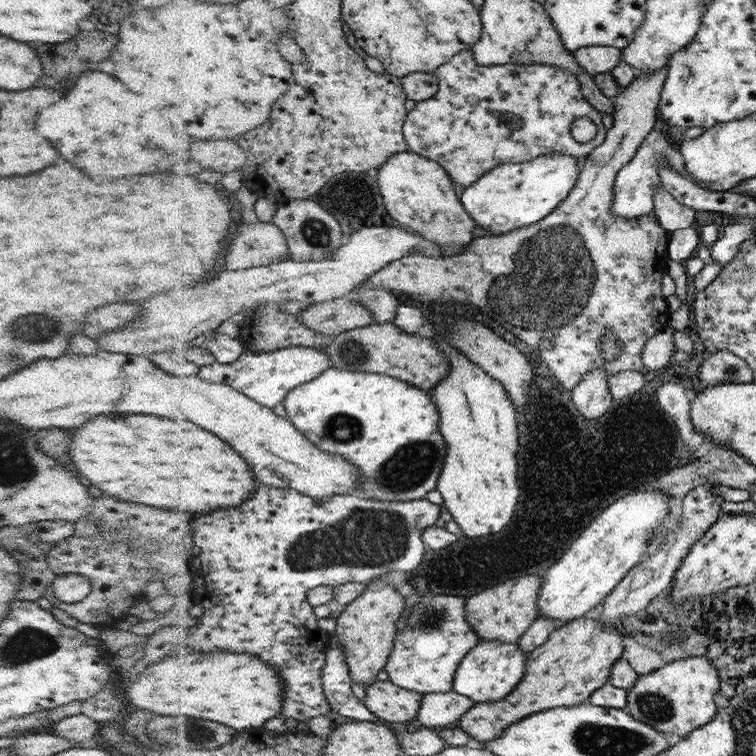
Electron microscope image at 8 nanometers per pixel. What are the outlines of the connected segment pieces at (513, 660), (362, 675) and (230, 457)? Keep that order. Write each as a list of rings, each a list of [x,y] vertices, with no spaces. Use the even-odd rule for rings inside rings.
[[[498,639],[479,641],[456,671],[453,690],[476,703],[507,698],[523,680],[527,671],[527,656],[518,642],[508,643]]]
[[[376,578],[370,582],[368,591],[354,603],[343,609],[337,619],[336,633],[342,646],[346,648],[347,662],[352,670],[354,682],[373,684],[378,680],[378,672],[387,668],[392,652],[395,652],[399,635],[398,620],[406,610],[406,598],[384,580]]]
[[[142,414],[96,416],[74,432],[70,456],[102,492],[156,508],[212,512],[240,506],[258,492],[258,480],[248,460],[226,440],[188,420]]]

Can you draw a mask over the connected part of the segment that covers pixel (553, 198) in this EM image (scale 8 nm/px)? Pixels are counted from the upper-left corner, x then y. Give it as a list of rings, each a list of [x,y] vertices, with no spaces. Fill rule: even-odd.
[[[564,153],[540,155],[535,159],[519,163],[502,163],[498,167],[491,168],[489,173],[486,173],[472,186],[462,188],[463,207],[467,209],[478,226],[488,230],[488,234],[501,235],[508,231],[514,231],[516,228],[538,223],[539,220],[550,215],[574,190],[575,184],[579,181],[582,163],[576,157],[564,155]]]

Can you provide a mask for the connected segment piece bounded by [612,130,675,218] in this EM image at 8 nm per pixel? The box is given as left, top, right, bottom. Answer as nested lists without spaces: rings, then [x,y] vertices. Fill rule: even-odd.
[[[652,130],[644,139],[642,146],[635,154],[635,158],[626,166],[622,167],[618,173],[618,178],[615,180],[615,194],[612,199],[612,212],[616,212],[622,218],[639,218],[648,216],[655,209],[653,203],[654,191],[657,184],[661,184],[660,178],[660,163],[668,161],[672,167],[672,160],[668,160],[672,152],[672,144],[662,136],[661,130]]]

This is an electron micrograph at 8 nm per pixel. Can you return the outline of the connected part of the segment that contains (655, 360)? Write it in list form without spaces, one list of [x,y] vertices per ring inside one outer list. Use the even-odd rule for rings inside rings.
[[[666,328],[664,331],[655,334],[648,339],[646,346],[643,348],[642,358],[646,371],[664,368],[675,352],[672,328]]]

